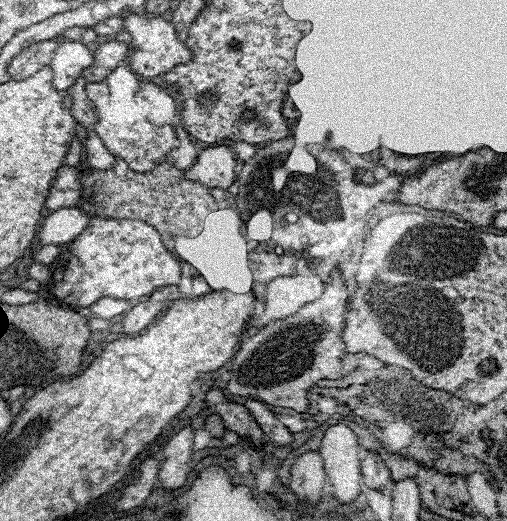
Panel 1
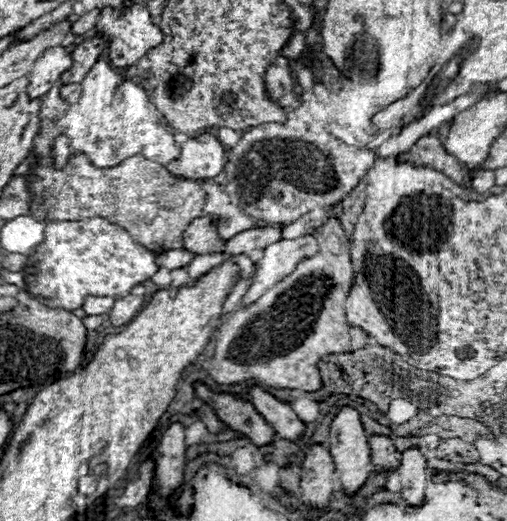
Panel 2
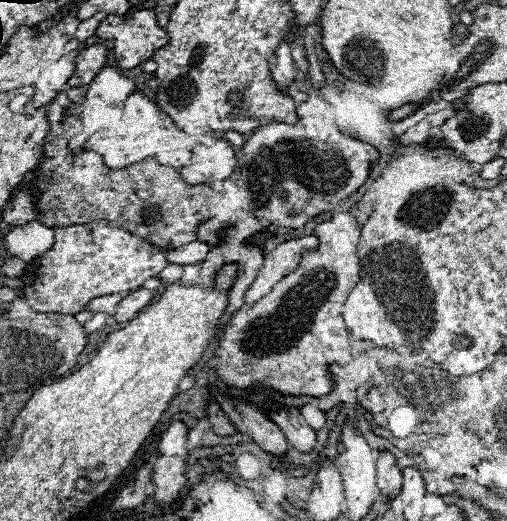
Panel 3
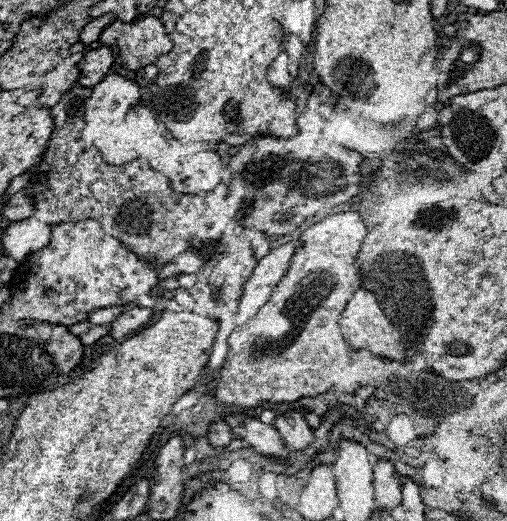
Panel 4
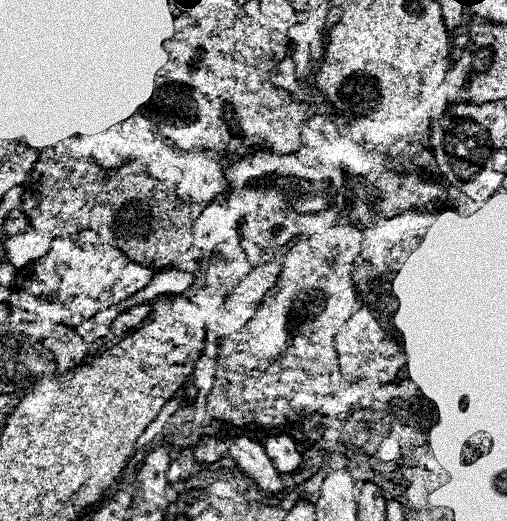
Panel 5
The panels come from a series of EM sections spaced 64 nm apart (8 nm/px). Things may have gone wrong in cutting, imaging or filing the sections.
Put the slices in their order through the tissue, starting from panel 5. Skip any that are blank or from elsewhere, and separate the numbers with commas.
5, 4, 3, 2, 1

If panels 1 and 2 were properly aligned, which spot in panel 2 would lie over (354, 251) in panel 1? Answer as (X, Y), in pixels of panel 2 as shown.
(346, 213)

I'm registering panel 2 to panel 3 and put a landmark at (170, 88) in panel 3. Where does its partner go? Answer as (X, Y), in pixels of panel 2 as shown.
(165, 87)

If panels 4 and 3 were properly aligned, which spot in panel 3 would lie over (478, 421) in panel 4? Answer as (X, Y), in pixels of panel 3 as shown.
(478, 414)

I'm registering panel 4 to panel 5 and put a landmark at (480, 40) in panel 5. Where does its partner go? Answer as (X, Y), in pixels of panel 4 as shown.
(470, 32)

